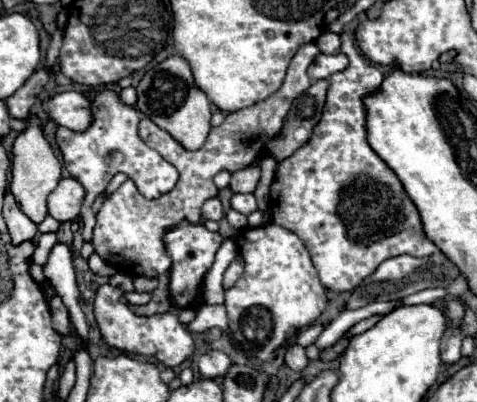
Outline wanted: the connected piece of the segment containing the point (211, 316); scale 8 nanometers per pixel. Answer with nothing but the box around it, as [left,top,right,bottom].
[185,304,229,332]

